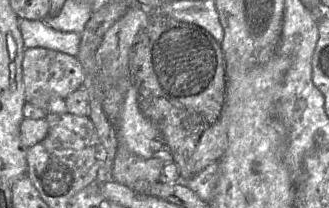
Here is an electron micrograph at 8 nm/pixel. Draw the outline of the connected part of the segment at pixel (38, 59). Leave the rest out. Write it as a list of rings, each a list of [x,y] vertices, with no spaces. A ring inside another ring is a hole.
[[[43,47],[26,49],[22,68],[26,100],[30,103],[36,93],[65,99],[85,82],[77,56]]]

